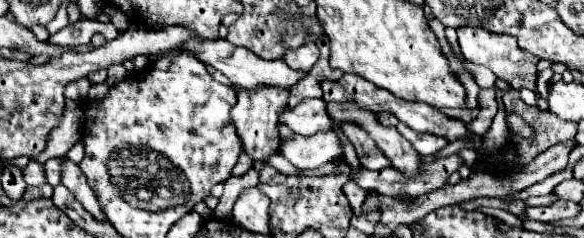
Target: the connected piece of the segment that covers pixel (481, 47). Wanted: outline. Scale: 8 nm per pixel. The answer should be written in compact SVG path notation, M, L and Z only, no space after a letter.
M460 27L460 29L456 29L456 33L458 33L462 55L468 61L488 67L498 79L508 81L514 89L520 89L520 87L526 85L526 89L536 91L538 57L532 57L530 53L524 53L516 45L516 37L508 37L508 35L500 35L500 33L488 33L486 29L476 29L476 27Z

